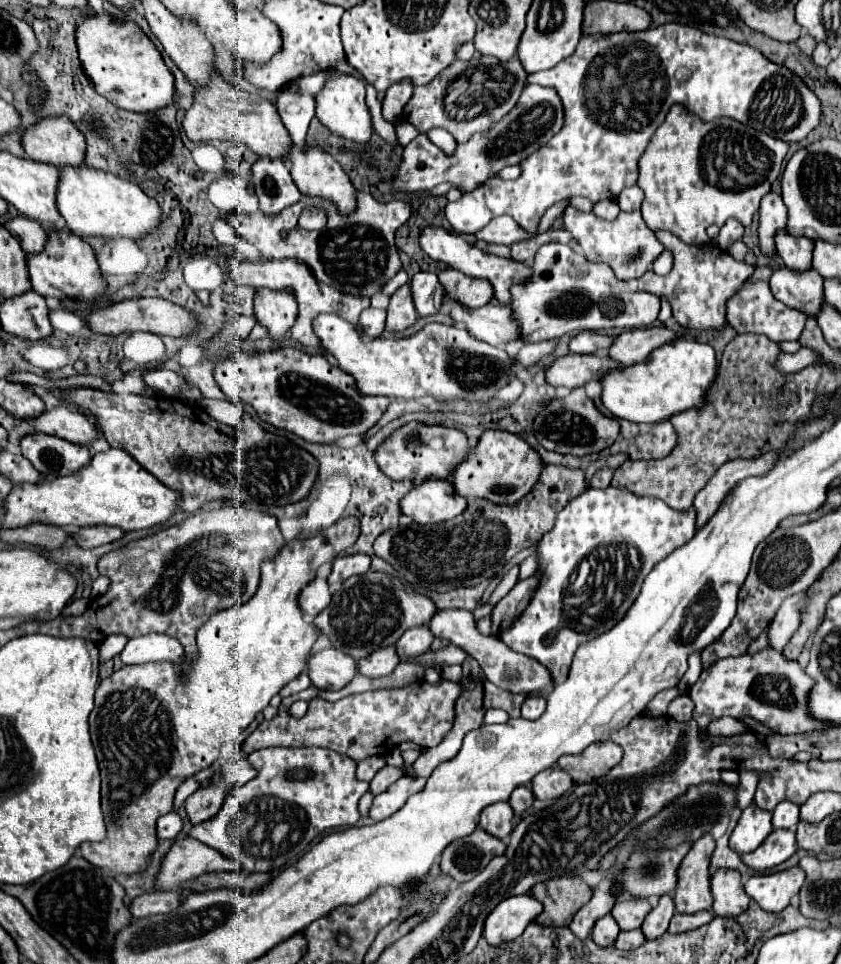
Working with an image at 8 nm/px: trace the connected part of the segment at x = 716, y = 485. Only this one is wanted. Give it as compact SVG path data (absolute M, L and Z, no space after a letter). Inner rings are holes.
M764 454L762 458L754 458L754 460L752 458L750 460L738 458L734 462L726 462L724 466L720 466L718 472L714 474L714 478L694 498L694 506L698 510L696 528L700 528L700 526L704 526L708 522L708 518L714 514L714 510L718 510L716 506L722 502L722 498L738 482L742 482L742 478L766 474L766 470L770 470L770 466L776 460L778 458L774 458L774 454Z

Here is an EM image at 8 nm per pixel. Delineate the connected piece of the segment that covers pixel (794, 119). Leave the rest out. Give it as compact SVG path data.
M662 24L642 32L616 32L616 34L588 34L580 38L576 52L544 72L528 74L528 82L550 86L558 92L566 110L564 128L538 152L522 162L522 176L518 180L488 180L480 188L464 194L456 202L448 202L446 218L460 234L476 234L492 218L508 214L528 234L538 232L544 212L562 198L586 196L592 202L614 200L622 188L636 184L638 158L646 150L654 130L662 124L672 104L682 104L698 114L704 122L730 116L742 124L750 124L784 142L804 140L820 122L822 106L818 96L786 66L770 62L760 50L738 44L734 40L706 34L694 26Z

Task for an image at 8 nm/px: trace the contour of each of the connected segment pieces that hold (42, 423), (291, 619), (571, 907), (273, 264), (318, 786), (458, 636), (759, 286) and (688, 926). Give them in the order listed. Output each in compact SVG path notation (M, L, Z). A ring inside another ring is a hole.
M62 404L56 408L46 408L42 414L38 414L38 418L30 418L28 422L34 426L36 432L58 436L74 444L86 444L96 440L94 424L78 410Z
M344 516L340 518L334 526L330 526L328 530L322 530L320 534L312 536L312 538L304 538L304 540L290 540L282 546L280 554L276 554L274 558L270 558L268 562L262 562L262 576L260 576L260 586L256 590L256 594L236 606L236 608L228 608L228 610L220 610L216 614L210 616L210 620L198 630L198 660L196 664L190 666L190 672L188 672L188 680L178 680L178 664L172 664L172 662L164 662L164 664L138 664L138 666L124 666L120 668L118 672L114 672L110 678L102 680L100 686L96 688L96 706L94 710L90 712L90 738L92 738L92 744L94 744L94 750L96 750L96 758L98 758L98 768L100 768L100 776L102 776L102 812L104 812L104 818L106 818L106 838L102 842L92 842L92 844L82 844L80 846L80 852L82 852L82 858L86 858L90 864L98 866L98 868L106 868L110 870L112 874L136 874L136 872L144 872L146 866L148 866L148 860L150 856L154 854L156 846L158 846L158 838L156 838L156 820L162 816L162 814L168 814L172 812L172 802L174 802L174 794L176 794L176 788L192 774L208 768L218 756L220 756L220 746L224 742L224 732L226 732L226 726L234 724L236 720L240 720L240 728L248 726L256 714L260 710L264 710L270 702L270 698L274 694L280 692L280 688L294 680L300 672L304 672L306 668L306 662L308 662L308 654L312 650L312 644L316 642L318 638L318 628L314 624L308 624L304 622L302 618L302 610L300 610L300 604L298 604L298 596L302 592L302 588L314 580L318 568L322 564L332 564L334 558L344 552L346 548L350 548L358 538L358 518L354 516Z
M562 876L534 886L532 896L544 904L544 912L536 918L536 924L568 926L570 918L592 898L592 890L578 876Z
M240 254L228 256L228 272L230 276L246 286L266 286L272 290L282 290L282 288L290 288L298 300L298 322L294 322L294 326L290 328L290 334L308 348L320 348L320 340L314 336L312 330L312 320L322 314L322 312L330 312L340 316L342 320L350 320L352 324L358 326L358 316L364 308L370 306L370 298L354 298L354 294L342 294L338 290L330 290L330 286L322 286L322 282L318 282L310 268L304 262L298 262L294 258L282 258L282 260L268 260L268 258L260 258L258 262L250 262Z
M264 748L256 750L248 756L258 770L258 776L244 786L230 790L224 798L220 812L194 826L190 836L204 842L206 846L226 854L228 858L236 858L244 870L254 872L274 872L286 864L292 864L300 858L306 846L324 830L334 826L354 826L360 820L358 800L370 788L368 782L358 782L356 778L356 762L344 754L326 748ZM290 770L308 770L306 780L292 780Z
M440 610L432 620L430 620L430 630L434 636L438 638L446 638L452 644L456 644L458 648L466 650L472 658L478 660L480 668L484 670L486 678L500 686L502 690L508 690L512 694L518 692L526 692L526 694L536 694L542 692L544 688L548 690L552 686L552 678L548 674L546 668L542 668L542 664L538 664L534 658L528 658L524 654L518 654L514 650L510 650L500 638L496 636L482 636L476 628L476 620L474 614L468 610Z
M766 280L758 282L744 282L742 288L728 300L728 324L738 332L754 332L754 334L764 334L770 340L798 340L800 332L804 330L806 324L806 314L800 310L788 308L786 304L778 302Z
M702 910L702 912L696 912L696 914L676 914L670 922L670 928L668 932L670 934L680 934L680 932L690 932L690 930L696 930L704 924L708 924L710 920L714 918L714 914Z

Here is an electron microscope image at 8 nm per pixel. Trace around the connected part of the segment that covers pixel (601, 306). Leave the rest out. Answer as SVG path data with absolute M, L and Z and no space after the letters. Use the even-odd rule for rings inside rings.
M550 242L538 248L532 274L518 284L512 284L510 310L524 344L556 340L562 334L604 330L604 328L646 328L656 322L660 312L660 298L648 292L626 290L614 276L610 266L590 262L566 244Z

